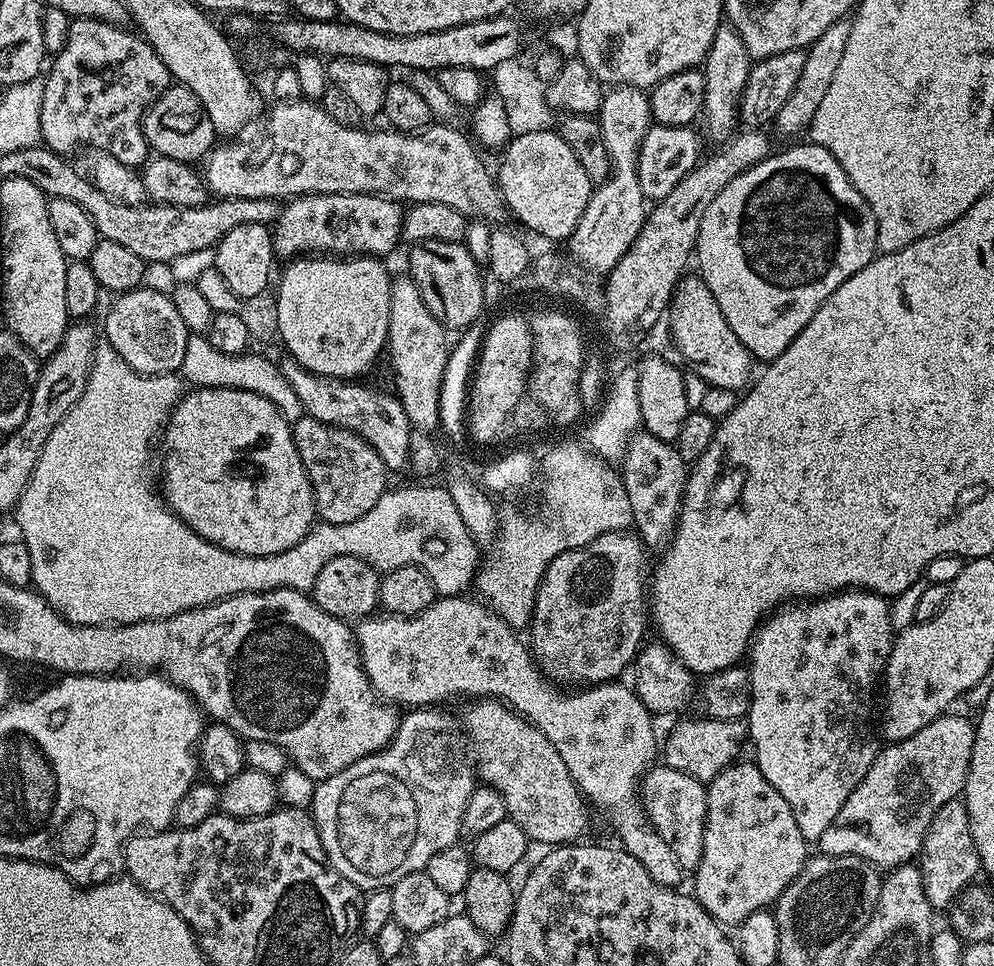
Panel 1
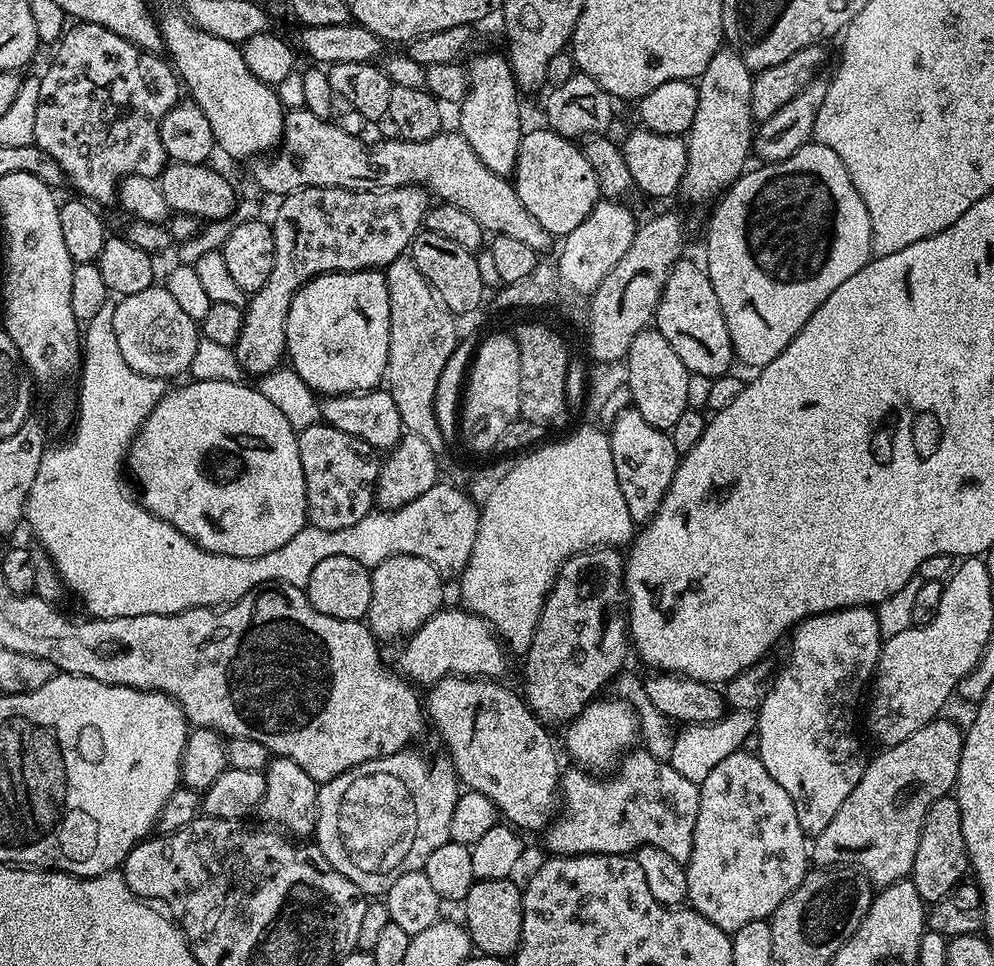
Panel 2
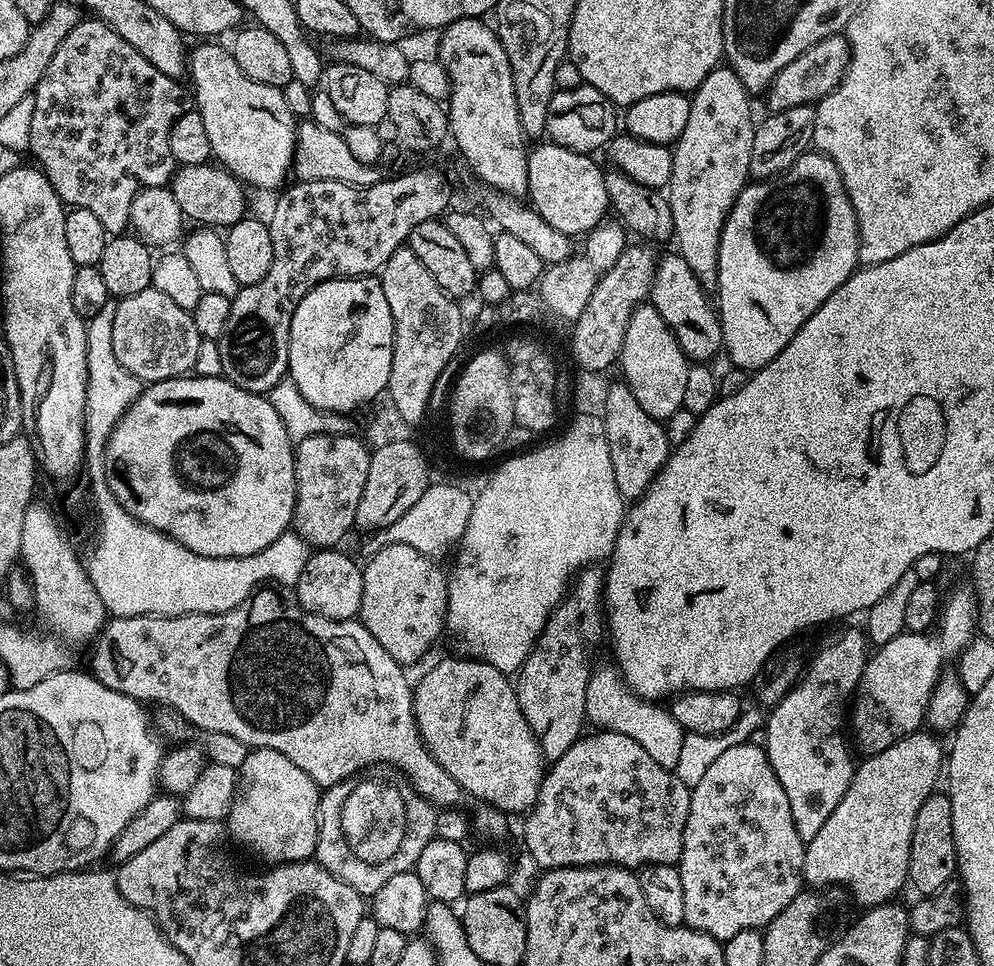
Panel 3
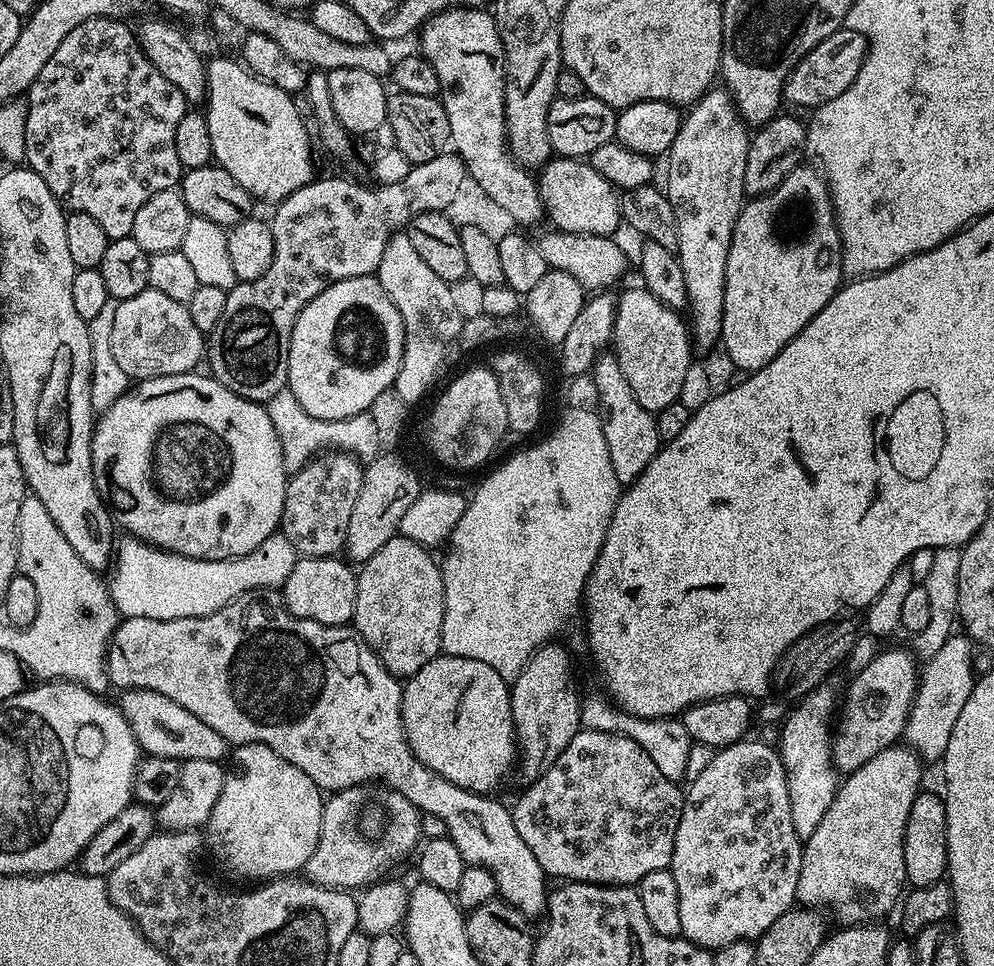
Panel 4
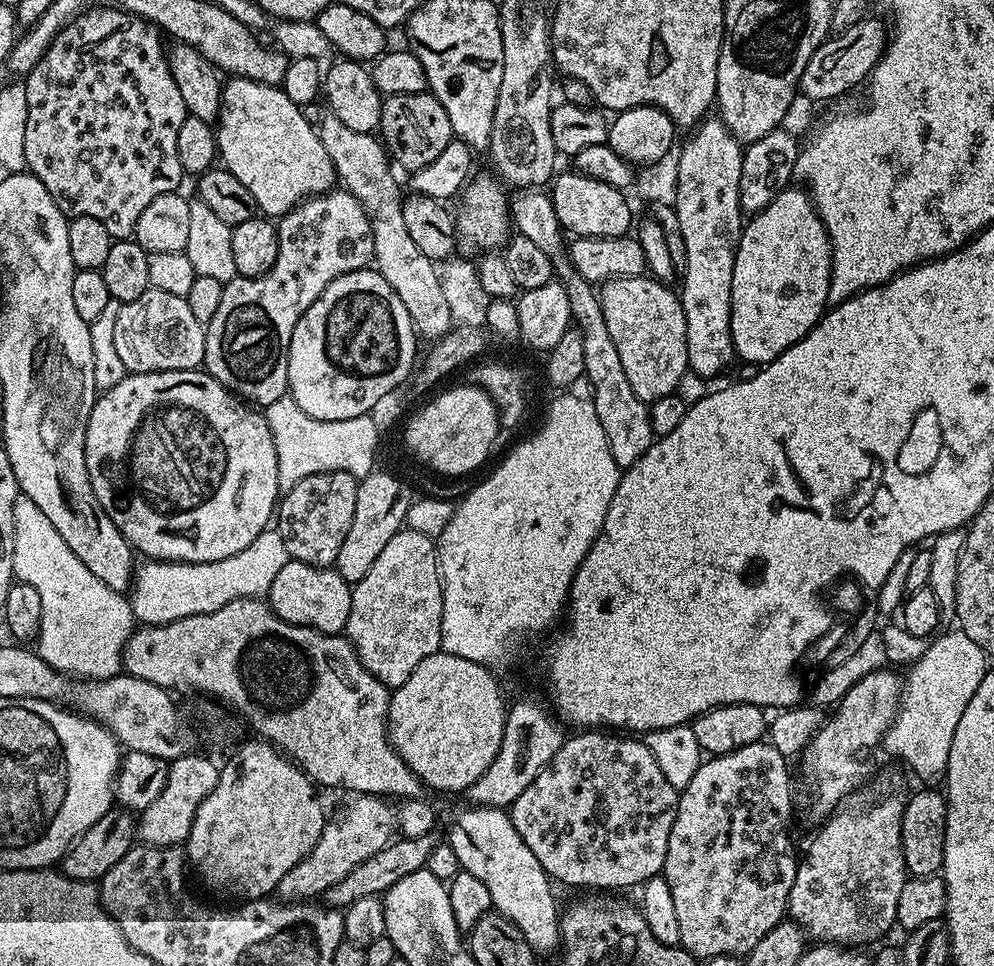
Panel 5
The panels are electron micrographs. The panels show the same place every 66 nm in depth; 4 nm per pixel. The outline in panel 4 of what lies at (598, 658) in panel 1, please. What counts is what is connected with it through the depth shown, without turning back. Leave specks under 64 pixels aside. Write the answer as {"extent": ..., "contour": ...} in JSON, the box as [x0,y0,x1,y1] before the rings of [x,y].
{"extent":[510,642,582,782],"contour":[[[560,642],[541,646],[522,674],[511,681],[510,691],[510,710],[516,727],[518,772],[520,768],[525,781],[531,782],[538,779],[582,731],[580,696],[576,693],[576,676],[572,673],[572,660],[567,650]]]}

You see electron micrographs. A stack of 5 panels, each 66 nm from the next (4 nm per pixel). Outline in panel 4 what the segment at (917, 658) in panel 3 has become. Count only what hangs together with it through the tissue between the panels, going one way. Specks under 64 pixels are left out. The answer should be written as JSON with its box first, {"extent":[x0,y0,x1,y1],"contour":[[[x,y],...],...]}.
{"extent":[832,648,918,774],"contour":[[[900,648],[878,653],[853,678],[848,688],[848,701],[845,704],[843,701],[838,727],[832,737],[832,762],[841,773],[847,774],[862,767],[867,760],[874,758],[874,754],[893,747],[903,737],[917,683],[918,664],[916,668],[915,658]]]}

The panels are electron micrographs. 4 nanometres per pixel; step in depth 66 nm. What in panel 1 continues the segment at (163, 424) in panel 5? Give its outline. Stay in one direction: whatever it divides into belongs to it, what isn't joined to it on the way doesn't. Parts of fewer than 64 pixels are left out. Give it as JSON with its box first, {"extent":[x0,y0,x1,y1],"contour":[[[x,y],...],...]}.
{"extent":[162,386,317,556],"contour":[[[235,386],[223,388],[198,388],[181,396],[176,409],[172,411],[162,433],[162,445],[164,444],[164,472],[162,468],[162,495],[167,507],[175,512],[176,517],[190,530],[197,532],[202,538],[206,538],[212,544],[224,548],[227,552],[237,552],[243,556],[273,556],[282,554],[282,550],[290,550],[290,546],[298,546],[302,538],[312,529],[317,519],[316,503],[314,502],[314,490],[306,470],[302,466],[302,458],[296,449],[296,443],[292,437],[292,424],[282,418],[282,414],[266,398],[262,398],[256,392],[247,392]]]}

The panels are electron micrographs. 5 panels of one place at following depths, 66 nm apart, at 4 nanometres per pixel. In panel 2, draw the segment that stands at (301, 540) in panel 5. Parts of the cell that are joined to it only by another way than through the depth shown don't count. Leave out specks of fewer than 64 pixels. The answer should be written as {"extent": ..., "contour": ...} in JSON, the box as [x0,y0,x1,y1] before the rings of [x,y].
{"extent":[296,422,382,530],"contour":[[[323,422],[299,429],[296,433],[296,441],[298,458],[302,458],[302,478],[306,478],[308,524],[322,530],[346,530],[346,526],[354,526],[354,522],[362,522],[362,518],[366,518],[374,508],[376,479],[382,463],[377,449],[362,442],[362,438],[354,438]]]}

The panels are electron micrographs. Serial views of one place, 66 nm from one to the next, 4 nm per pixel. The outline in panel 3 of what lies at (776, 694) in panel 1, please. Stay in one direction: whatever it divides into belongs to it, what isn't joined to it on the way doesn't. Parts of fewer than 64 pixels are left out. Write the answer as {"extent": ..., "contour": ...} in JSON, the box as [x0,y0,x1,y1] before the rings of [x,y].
{"extent":[762,628,870,842],"contour":[[[856,628],[822,645],[816,657],[807,661],[804,675],[777,704],[771,705],[766,716],[762,744],[782,790],[786,790],[786,798],[790,798],[794,826],[806,842],[812,840],[814,834],[822,830],[826,818],[834,814],[856,772],[843,728],[846,728],[846,713],[870,655],[867,635]]]}

